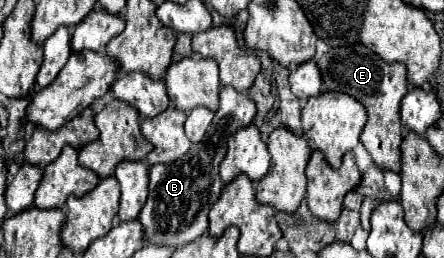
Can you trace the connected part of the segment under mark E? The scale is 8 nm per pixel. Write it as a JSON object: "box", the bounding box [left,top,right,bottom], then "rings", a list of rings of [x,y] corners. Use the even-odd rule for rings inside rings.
{"box":[317,46,407,174],"rings":[[[343,46],[329,48],[329,52],[317,60],[323,86],[327,90],[339,90],[355,100],[359,100],[367,108],[367,126],[361,132],[361,142],[365,150],[371,154],[371,160],[385,170],[399,174],[401,170],[401,142],[403,142],[403,126],[399,120],[399,104],[407,94],[407,74],[403,64],[387,64],[379,60],[375,52],[365,46]]]}

